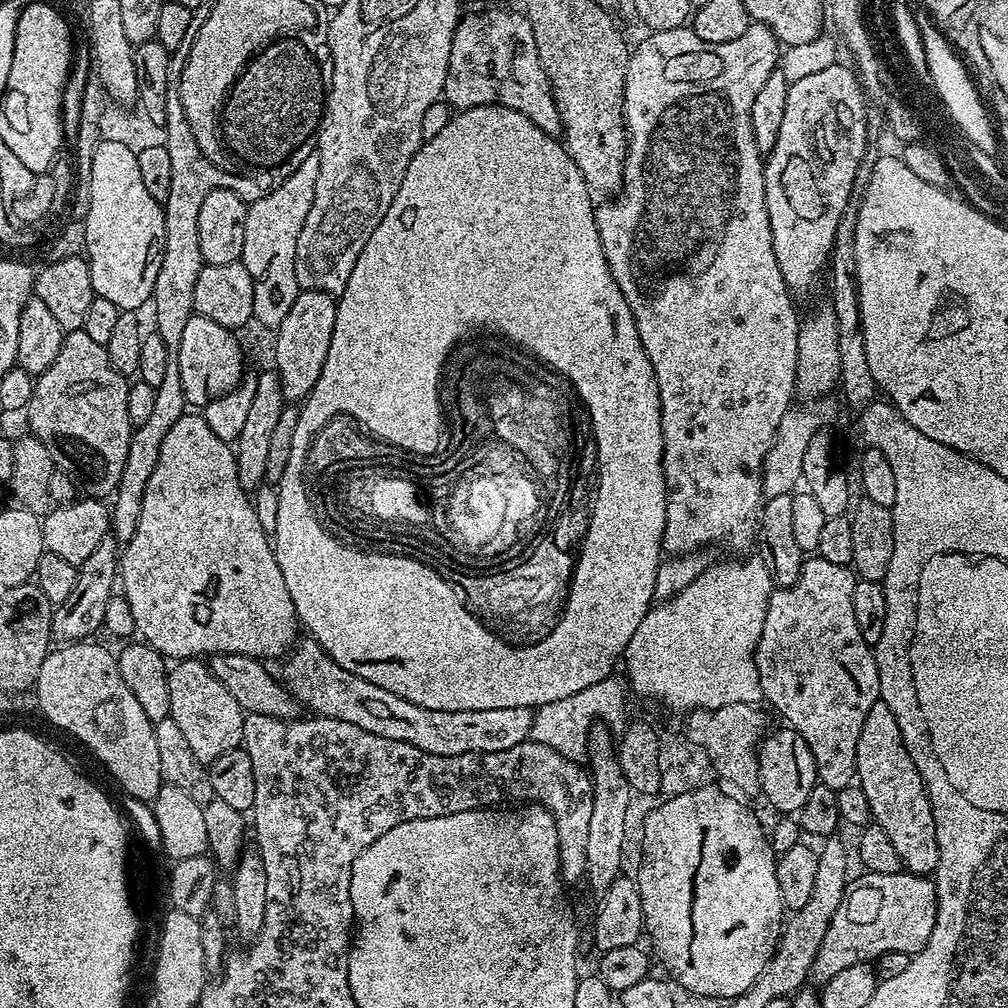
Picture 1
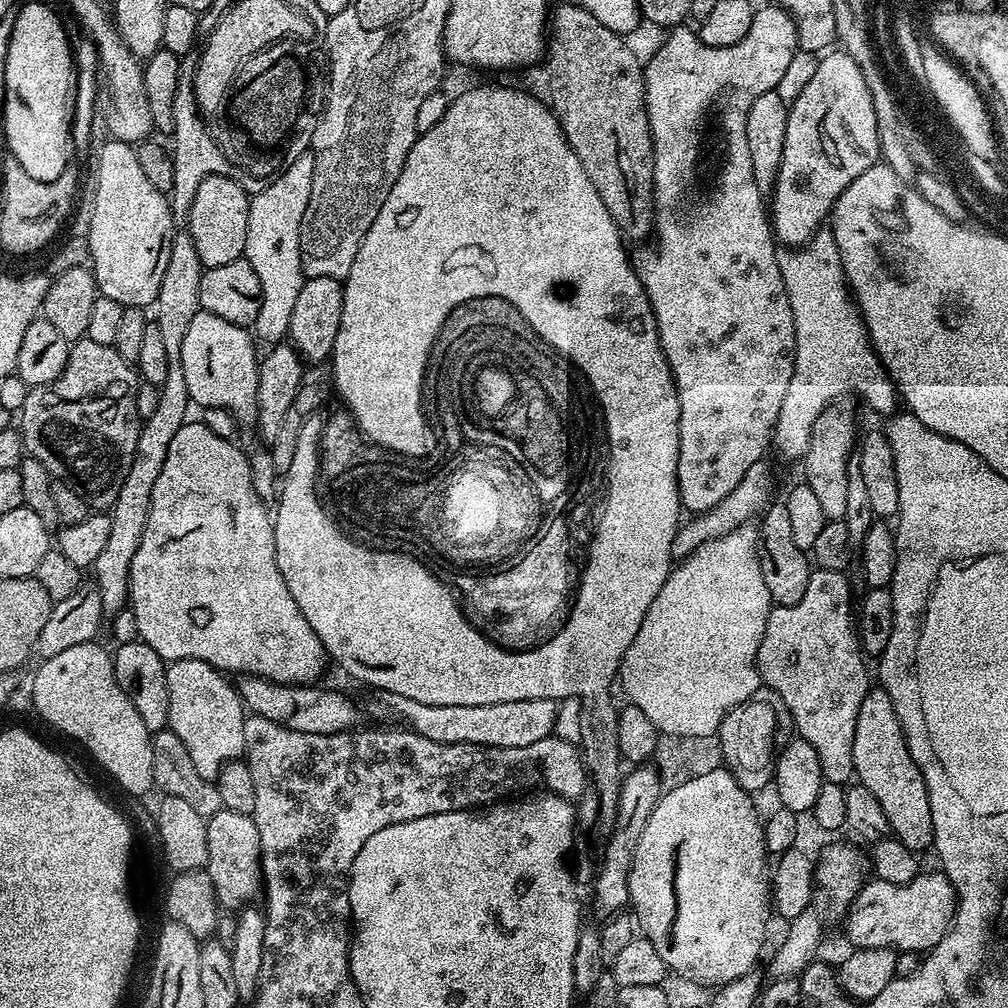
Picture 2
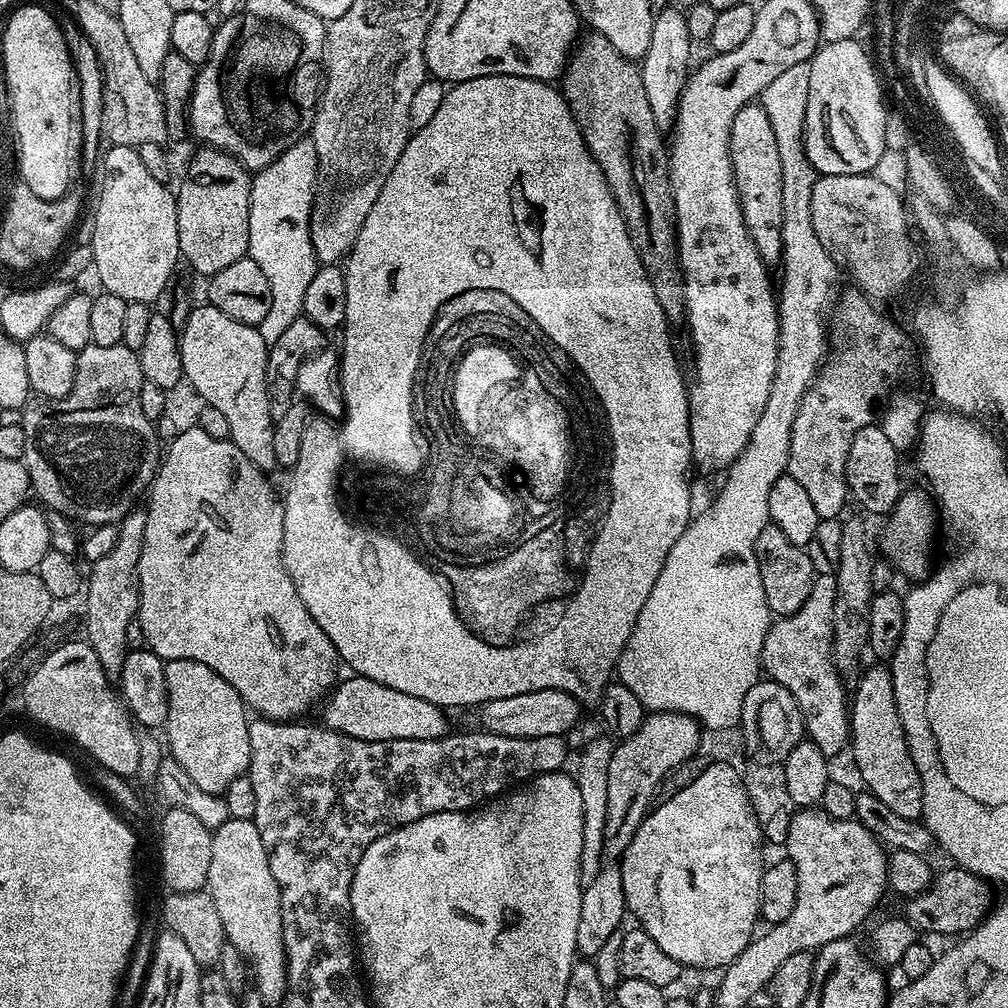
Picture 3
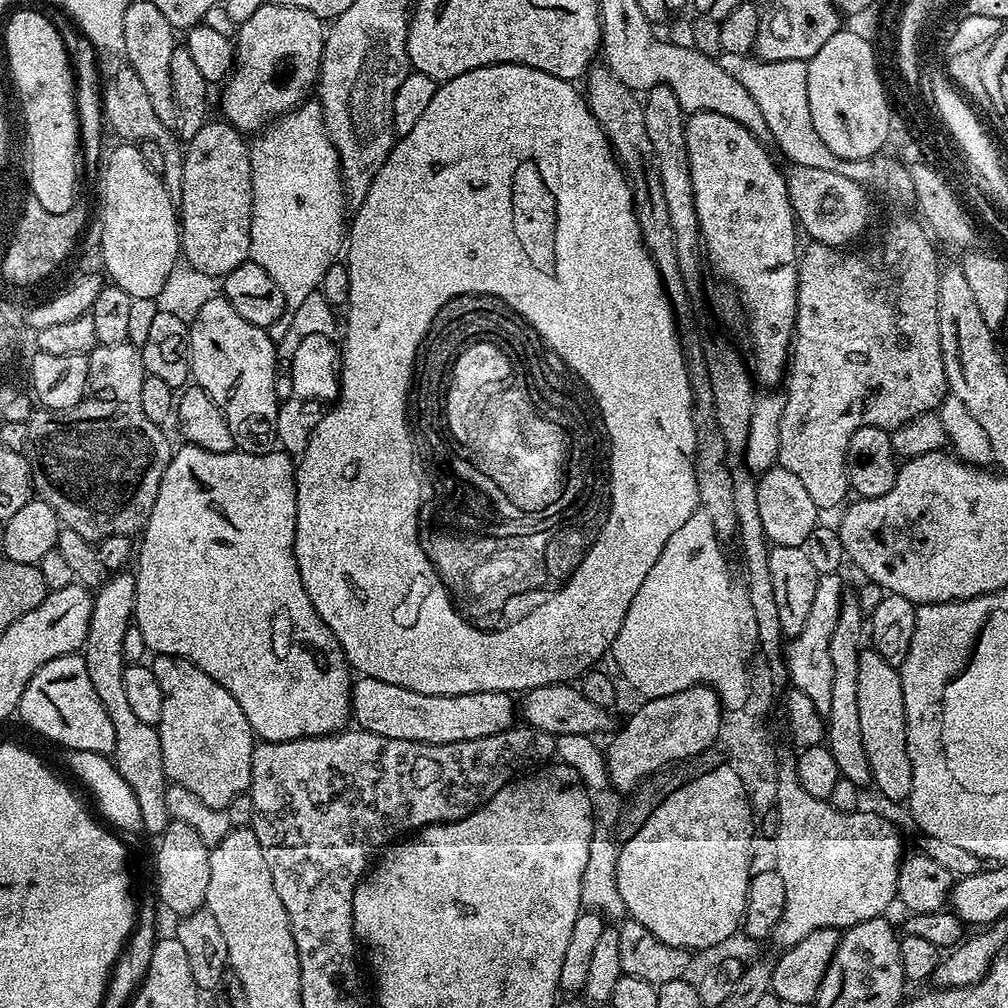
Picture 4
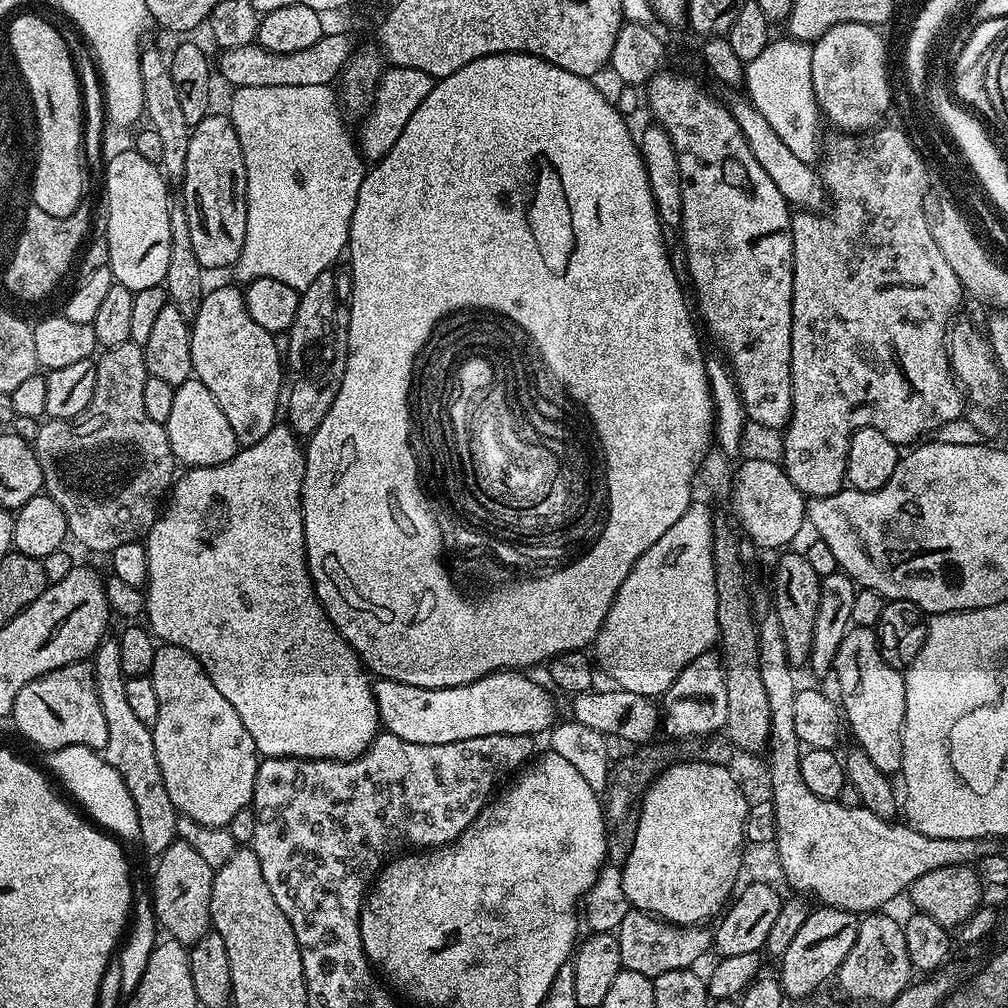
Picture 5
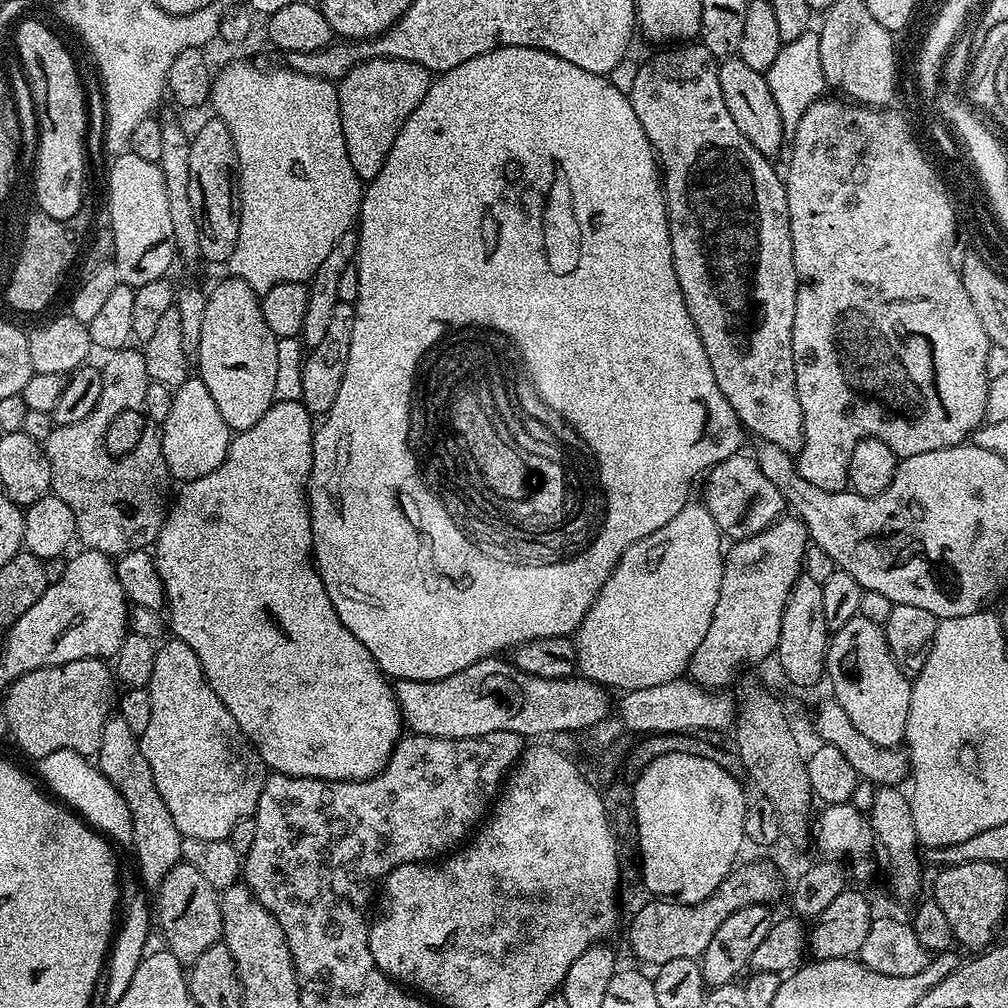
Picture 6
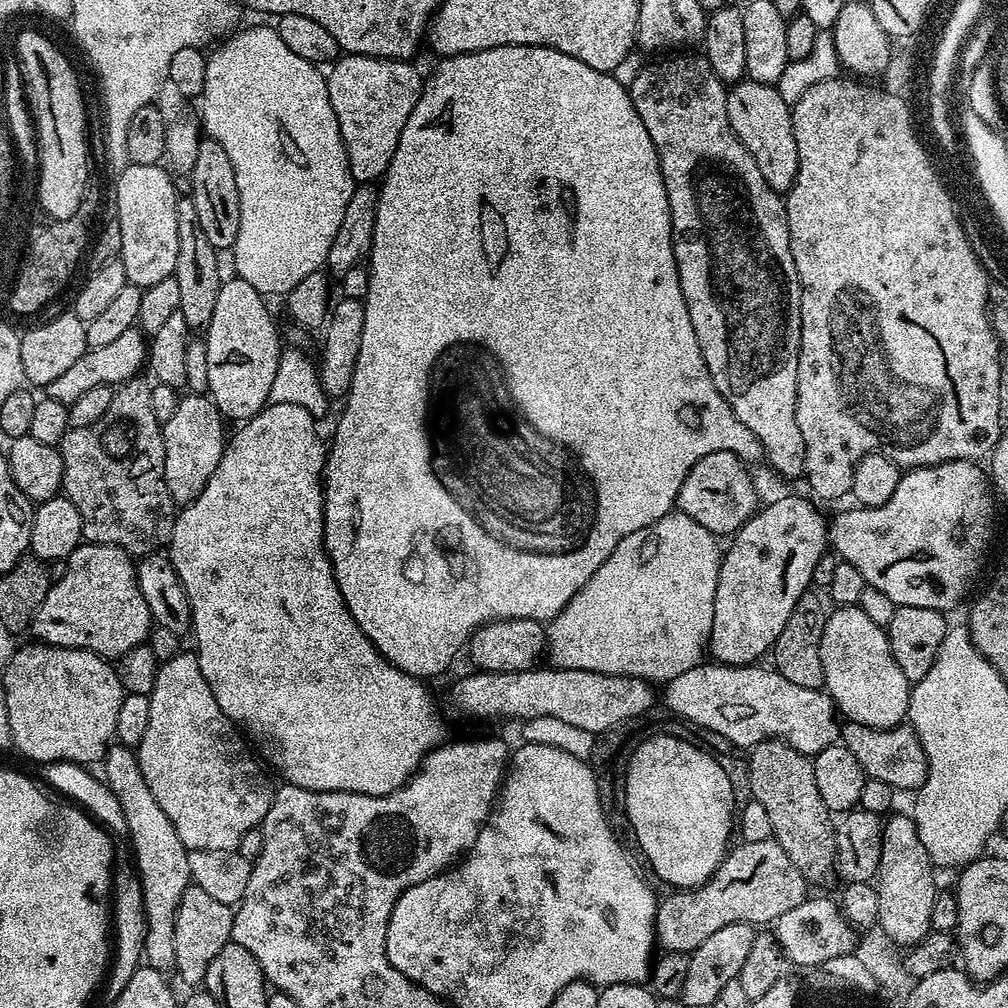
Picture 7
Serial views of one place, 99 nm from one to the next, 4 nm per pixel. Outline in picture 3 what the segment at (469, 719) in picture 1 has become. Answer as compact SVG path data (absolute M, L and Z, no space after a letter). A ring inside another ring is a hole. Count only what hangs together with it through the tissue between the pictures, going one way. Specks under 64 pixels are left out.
M530 690L530 694L514 694L514 698L498 698L479 705L479 727L485 732L500 734L506 738L550 738L551 736L569 735L568 731L580 720L581 701L574 699L562 690Z

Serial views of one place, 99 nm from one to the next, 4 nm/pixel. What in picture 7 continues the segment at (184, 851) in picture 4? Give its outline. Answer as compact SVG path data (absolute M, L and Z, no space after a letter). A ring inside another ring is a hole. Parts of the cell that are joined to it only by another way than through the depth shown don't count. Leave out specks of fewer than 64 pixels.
M189 886L182 894L182 902L178 906L178 914L174 922L174 958L176 959L175 975L180 975L188 986L203 985L206 969L214 962L218 950L226 946L232 939L233 909L227 904L216 901L206 894L206 890Z

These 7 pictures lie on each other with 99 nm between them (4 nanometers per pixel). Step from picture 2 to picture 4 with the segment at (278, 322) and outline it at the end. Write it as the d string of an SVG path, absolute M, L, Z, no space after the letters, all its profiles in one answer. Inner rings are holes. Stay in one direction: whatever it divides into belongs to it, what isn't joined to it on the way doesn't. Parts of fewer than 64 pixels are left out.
M304 102L296 108L295 111L287 112L279 119L275 119L272 123L259 133L251 141L250 155L252 157L252 221L250 222L250 259L258 266L262 266L262 270L266 270L266 274L270 274L270 278L274 278L274 282L278 285L278 290L282 290L282 298L285 305L289 309L302 306L305 298L310 298L312 292L317 291L322 282L322 278L326 274L326 270L330 270L330 266L337 263L339 254L346 244L346 216L344 220L344 204L346 205L346 197L344 194L344 181L340 178L340 155L334 150L334 146L328 137L328 131L324 125L324 115L320 109L319 103Z

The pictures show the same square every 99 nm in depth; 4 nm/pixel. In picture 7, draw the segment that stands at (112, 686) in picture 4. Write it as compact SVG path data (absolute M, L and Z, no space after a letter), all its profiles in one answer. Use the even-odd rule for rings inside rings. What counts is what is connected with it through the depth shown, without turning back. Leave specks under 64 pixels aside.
M116 742L109 747L102 761L102 779L110 791L117 796L126 820L126 836L132 839L130 851L135 861L135 869L140 875L142 898L145 899L146 932L143 959L147 967L157 968L168 974L176 967L174 958L174 922L182 894L192 884L189 849L184 847L174 822L166 818L166 810L158 806L146 778L142 778L140 763L135 751Z

